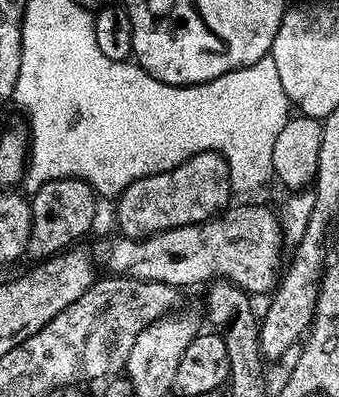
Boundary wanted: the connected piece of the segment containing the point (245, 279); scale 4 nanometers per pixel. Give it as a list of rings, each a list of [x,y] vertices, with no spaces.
[[[237,204],[224,208],[219,215],[210,216],[200,224],[177,226],[173,230],[146,236],[144,240],[134,240],[122,234],[115,234],[112,240],[99,240],[95,244],[93,259],[96,265],[103,267],[104,264],[111,271],[108,273],[115,276],[161,282],[171,285],[176,290],[182,290],[186,284],[203,286],[212,280],[228,280],[244,288],[248,294],[270,294],[275,291],[285,264],[283,225],[280,224],[278,215],[274,211],[270,212],[263,204]]]

